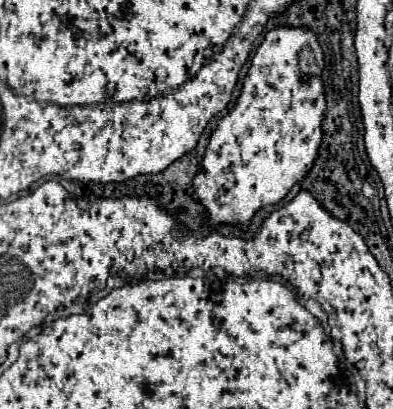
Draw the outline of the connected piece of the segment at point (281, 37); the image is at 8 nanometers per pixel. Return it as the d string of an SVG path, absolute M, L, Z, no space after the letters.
M275 27L273 31L269 31L263 39L263 43L259 45L253 61L251 61L251 67L249 67L249 73L245 77L245 83L243 83L243 91L233 107L233 111L229 115L225 115L223 119L219 119L215 131L211 133L211 139L209 139L209 145L205 149L205 157L203 157L203 165L201 165L201 171L193 177L193 199L197 203L201 203L209 217L207 217L207 223L205 225L239 225L243 231L249 229L251 225L251 219L253 215L267 207L267 205L275 205L279 203L295 183L303 181L307 177L307 173L311 171L311 167L315 165L317 157L319 157L319 147L321 147L321 139L323 139L323 129L321 129L321 123L323 123L323 117L327 113L327 101L325 101L325 87L323 87L323 79L321 79L321 73L323 73L323 67L325 67L325 61L323 61L323 51L319 47L319 41L317 41L317 35L309 29L309 27Z

